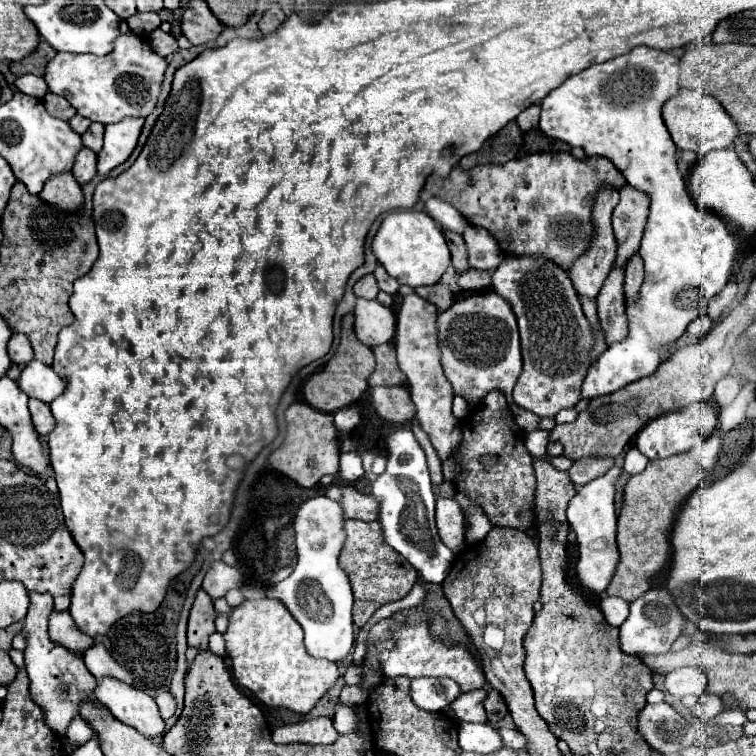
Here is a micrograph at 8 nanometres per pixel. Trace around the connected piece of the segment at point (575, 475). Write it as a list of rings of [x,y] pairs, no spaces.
[[[606,457],[606,459],[578,459],[574,461],[574,465],[570,467],[568,475],[570,475],[570,481],[574,485],[584,485],[588,483],[588,479],[596,479],[598,475],[606,473],[608,467],[612,467],[614,459]]]

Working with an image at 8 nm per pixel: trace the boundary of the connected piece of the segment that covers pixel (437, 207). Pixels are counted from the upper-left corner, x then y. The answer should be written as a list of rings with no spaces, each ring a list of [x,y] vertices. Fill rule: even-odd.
[[[430,197],[428,201],[426,201],[426,213],[436,221],[436,223],[440,223],[440,227],[444,229],[444,231],[454,231],[454,233],[464,233],[464,229],[466,229],[466,219],[450,205],[450,203],[446,203],[446,201],[442,201],[442,199],[436,199],[436,197]]]

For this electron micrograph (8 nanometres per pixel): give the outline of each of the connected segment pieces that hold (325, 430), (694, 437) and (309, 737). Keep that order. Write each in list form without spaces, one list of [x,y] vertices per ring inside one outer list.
[[[292,403],[286,413],[286,437],[284,443],[272,451],[270,459],[282,459],[280,471],[302,487],[314,487],[322,475],[338,473],[338,435],[330,413],[316,411],[308,403]]]
[[[694,403],[680,411],[670,411],[666,415],[660,415],[652,419],[644,429],[636,435],[636,447],[640,453],[644,453],[648,459],[662,459],[670,455],[678,455],[684,451],[690,451],[694,445],[700,445],[706,437],[710,437],[716,429],[716,413],[708,403]]]
[[[330,717],[306,719],[290,725],[280,725],[272,731],[274,743],[312,743],[312,745],[330,745],[338,737],[338,731],[332,725]]]

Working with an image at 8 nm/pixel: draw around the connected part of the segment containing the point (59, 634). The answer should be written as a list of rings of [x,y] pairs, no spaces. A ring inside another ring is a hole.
[[[52,609],[50,617],[48,617],[48,629],[50,629],[50,639],[70,651],[86,651],[88,647],[94,645],[94,639],[84,635],[72,615],[68,611],[58,611],[58,609]]]

